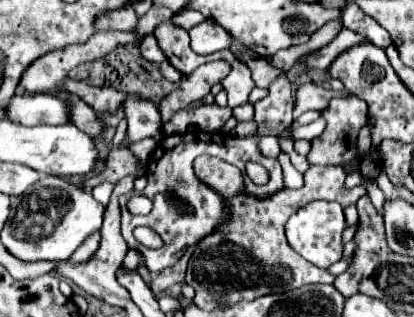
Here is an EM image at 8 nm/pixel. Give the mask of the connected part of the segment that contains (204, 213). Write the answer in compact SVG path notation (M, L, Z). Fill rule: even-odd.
M184 132L184 134L174 134L172 136L172 146L168 148L166 142L160 142L164 144L164 154L154 154L150 158L150 170L148 172L148 180L150 184L144 188L144 194L150 196L150 200L154 202L154 208L148 216L140 216L140 218L132 218L128 216L128 210L126 210L126 200L128 196L122 196L120 198L120 210L122 210L122 236L126 240L126 244L134 250L138 250L143 256L144 264L150 272L162 272L164 268L172 266L176 260L176 254L182 256L184 248L188 246L194 246L200 242L200 238L204 238L204 234L212 232L222 220L226 220L226 206L222 204L220 196L214 194L208 186L202 186L202 182L194 176L192 172L192 160L198 156L198 154L210 154L210 156L218 156L238 168L242 168L242 174L244 174L244 184L246 184L246 192L248 194L254 194L258 198L264 198L264 196L270 196L270 194L276 194L278 190L284 188L282 184L282 170L280 170L280 164L278 160L270 160L266 156L260 154L258 150L258 140L256 138L236 138L236 136L228 136L228 134L222 134L222 132ZM246 162L258 162L262 164L268 174L270 174L270 180L268 184L264 186L258 186L254 184L248 174L246 174ZM136 226L150 226L152 230L156 230L162 240L164 240L164 246L159 249L149 249L143 246L140 242L136 242L136 238L132 236L132 230Z

